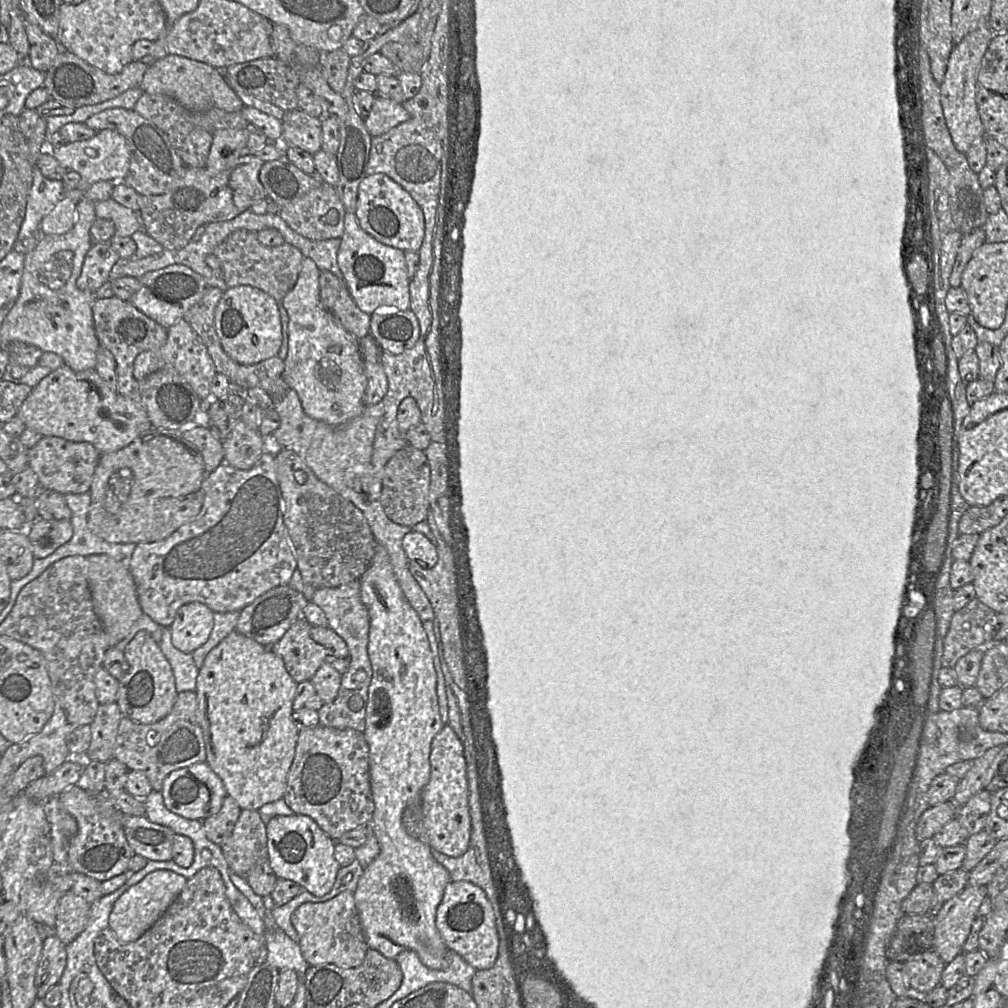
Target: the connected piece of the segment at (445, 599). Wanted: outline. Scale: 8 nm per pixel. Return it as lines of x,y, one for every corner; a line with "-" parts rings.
428,509
427,518
425,519
428,524
434,538
436,539
436,549
438,554
438,560
432,568
424,569
414,562
409,561
409,571
414,579
417,581
422,591
429,600
435,615
435,621
439,628
439,648
438,655
440,659
443,659
448,667
448,670
452,676
453,681
461,689
464,689
464,673
461,662
461,642
459,631
459,617
456,598
456,586
455,586
455,572
454,562
451,556
449,547
443,541
432,515
430,509

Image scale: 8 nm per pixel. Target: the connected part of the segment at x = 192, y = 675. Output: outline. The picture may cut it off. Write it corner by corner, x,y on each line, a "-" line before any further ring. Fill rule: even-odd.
169,627
163,628
160,649
171,665
176,691
195,691
199,669
196,667
192,654
184,653
174,647

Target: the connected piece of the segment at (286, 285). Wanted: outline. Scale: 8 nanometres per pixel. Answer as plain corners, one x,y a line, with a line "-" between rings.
240,229
229,234
213,251
223,269
223,279
228,288
235,286
252,286
269,294
278,303
295,286
301,264
302,252
295,246
283,243
269,247
262,245
257,233

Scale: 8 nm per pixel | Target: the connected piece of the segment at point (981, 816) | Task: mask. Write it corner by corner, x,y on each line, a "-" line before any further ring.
982,790
958,808
957,819
967,832
967,838
984,830
991,809
991,793

